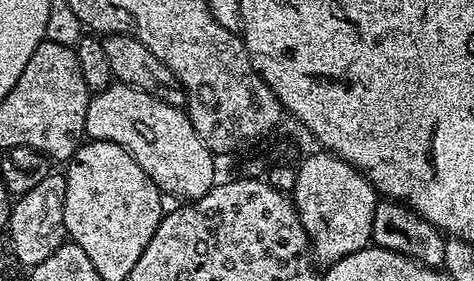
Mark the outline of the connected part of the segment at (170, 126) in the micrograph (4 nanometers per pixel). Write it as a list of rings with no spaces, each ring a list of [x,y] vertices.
[[[113,82],[101,92],[95,93],[86,106],[84,134],[88,140],[109,140],[125,148],[134,158],[134,162],[138,162],[138,166],[142,166],[142,170],[146,170],[149,178],[160,187],[161,193],[168,195],[169,192],[172,196],[181,196],[181,201],[191,202],[202,198],[212,189],[213,184],[217,183],[217,157],[206,146],[206,142],[198,138],[187,111],[170,106],[140,88]]]

